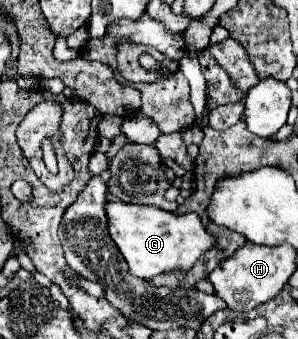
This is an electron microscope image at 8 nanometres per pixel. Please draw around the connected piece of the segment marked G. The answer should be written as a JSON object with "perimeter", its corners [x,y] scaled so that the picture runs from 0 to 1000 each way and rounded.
{"perimeter":[[[413,596],[359,602],[366,690],[406,737],[433,802],[480,826],[513,826],[554,802],[628,802],[661,761],[721,726],[721,696],[674,661],[654,625],[587,631],[520,608],[426,608]]]}

